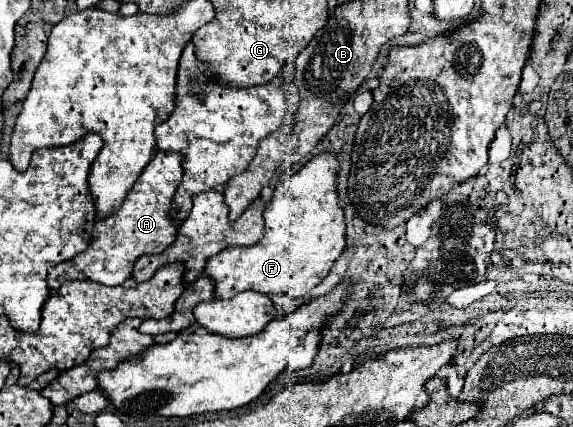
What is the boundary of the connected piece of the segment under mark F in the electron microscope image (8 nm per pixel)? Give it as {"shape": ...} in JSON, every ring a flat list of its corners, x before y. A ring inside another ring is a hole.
{"shape":[[316,155,308,161,300,171,278,183,270,207,264,209,264,235,252,247,228,247,218,255,206,261,204,273,214,281,214,295,218,299,232,299,242,291,258,291,264,295,278,293,292,298,304,297,310,289,320,285,324,277,330,273,336,259,342,255,346,247,346,225,344,225,344,209,338,205,336,195,336,171,338,159,334,155]]}

